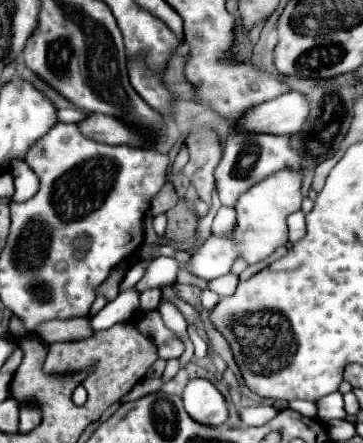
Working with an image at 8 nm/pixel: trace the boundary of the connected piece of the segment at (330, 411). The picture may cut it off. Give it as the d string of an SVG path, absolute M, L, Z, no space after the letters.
M331 392L331 394L323 396L323 398L319 398L315 402L315 406L317 406L317 416L321 420L325 420L325 422L347 416L345 410L343 410L343 396L341 396L341 392Z

